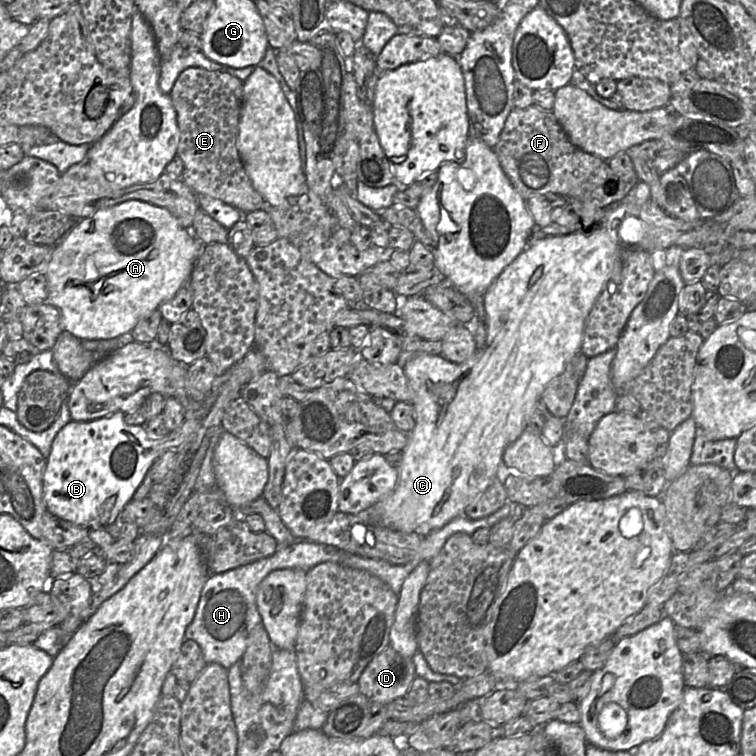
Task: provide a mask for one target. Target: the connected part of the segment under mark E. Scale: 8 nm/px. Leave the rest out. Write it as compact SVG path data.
M187 68L177 78L169 96L176 111L180 134L176 155L184 164L181 180L194 193L221 200L245 215L255 210L266 209L267 205L264 198L254 189L237 149L243 86L243 81L225 72Z

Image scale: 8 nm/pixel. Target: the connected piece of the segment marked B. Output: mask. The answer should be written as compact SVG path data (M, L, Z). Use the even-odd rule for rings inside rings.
M123 412L90 421L69 421L55 436L43 473L47 510L68 522L104 528L131 500L153 461L162 453L164 436L149 437L143 425L128 425Z

